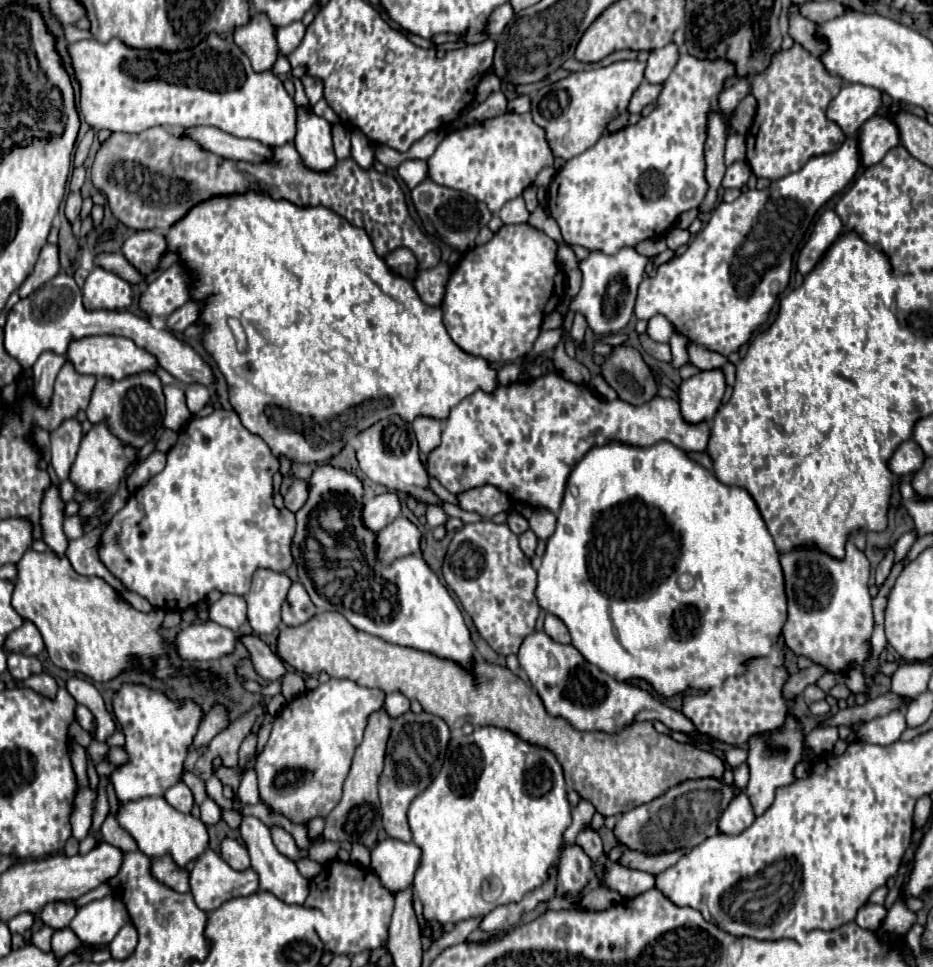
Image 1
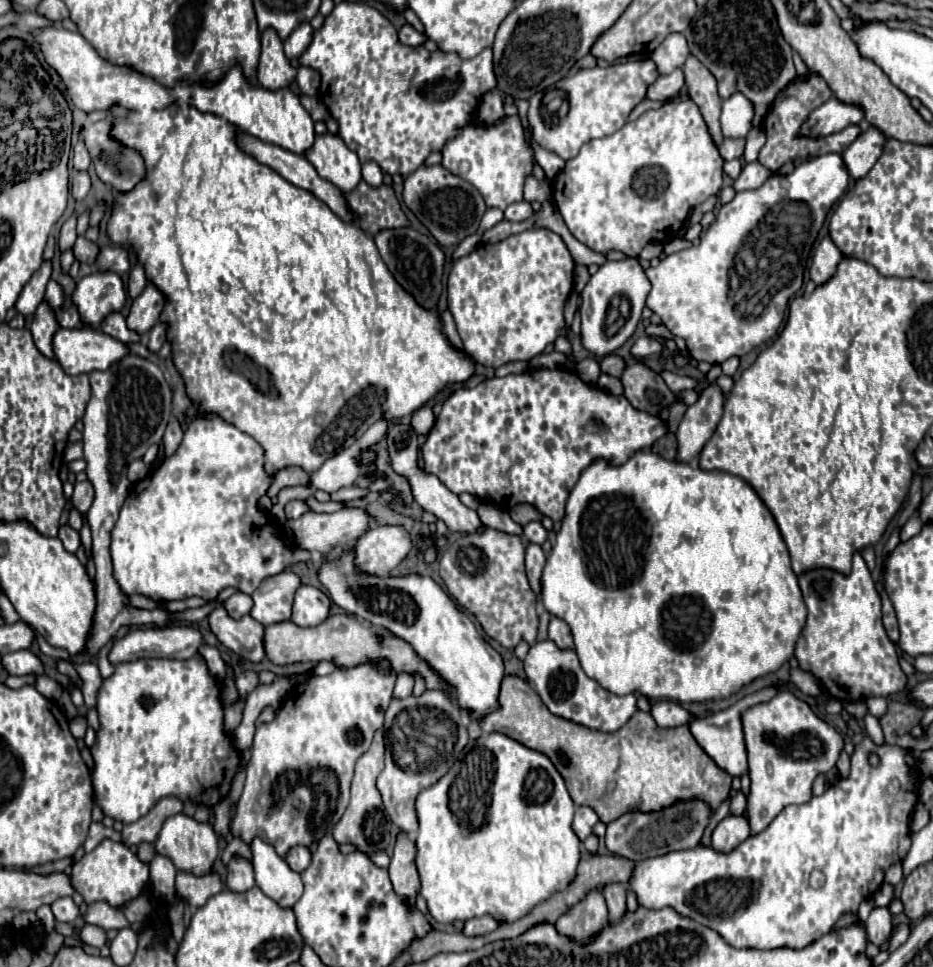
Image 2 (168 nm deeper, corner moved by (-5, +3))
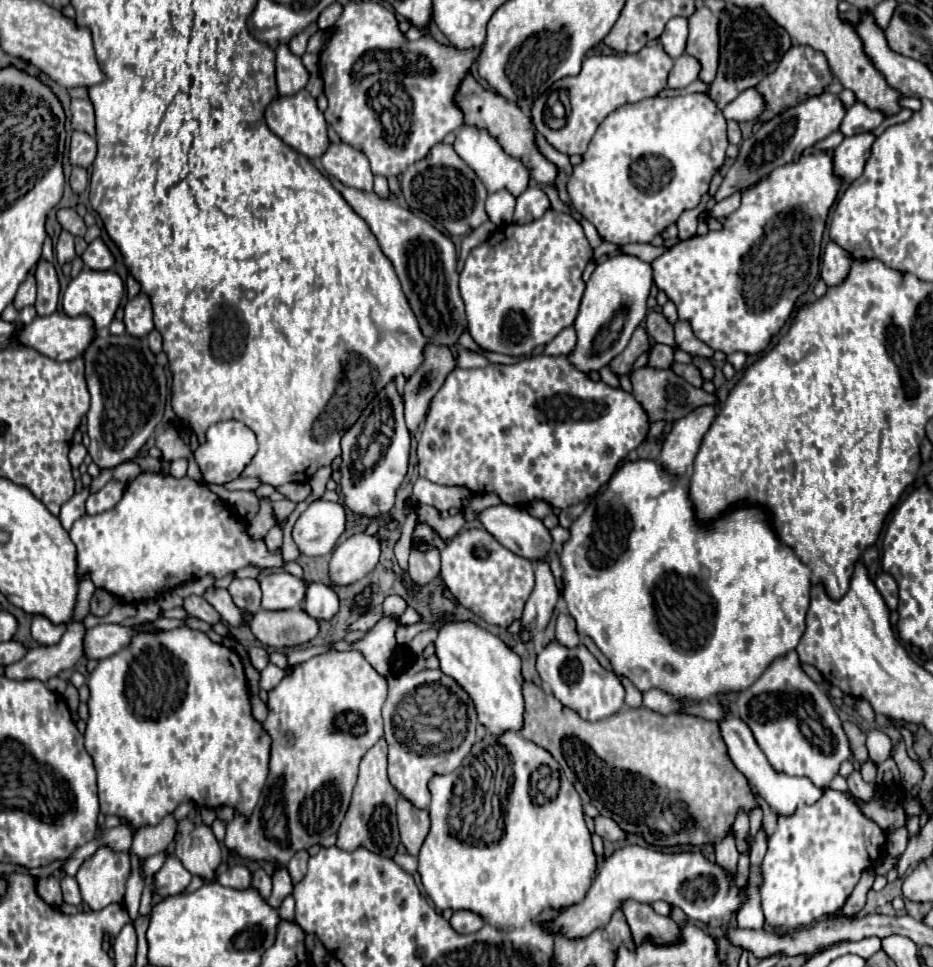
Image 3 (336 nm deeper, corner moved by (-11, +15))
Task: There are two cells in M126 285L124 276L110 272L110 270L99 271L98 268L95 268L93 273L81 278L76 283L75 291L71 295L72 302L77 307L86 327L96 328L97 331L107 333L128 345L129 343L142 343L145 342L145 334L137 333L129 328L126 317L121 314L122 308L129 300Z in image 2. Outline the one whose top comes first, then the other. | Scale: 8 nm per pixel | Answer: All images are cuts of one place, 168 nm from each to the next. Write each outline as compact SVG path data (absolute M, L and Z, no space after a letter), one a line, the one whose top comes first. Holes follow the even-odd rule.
M98 268L76 283L72 302L86 327L97 329L108 314L126 306L129 300L126 285L124 276L110 270L99 271Z
M121 311L111 312L107 317L103 318L98 325L97 331L107 333L109 336L124 342L129 343L142 343L145 342L145 334L137 333L135 330L129 328L128 321Z

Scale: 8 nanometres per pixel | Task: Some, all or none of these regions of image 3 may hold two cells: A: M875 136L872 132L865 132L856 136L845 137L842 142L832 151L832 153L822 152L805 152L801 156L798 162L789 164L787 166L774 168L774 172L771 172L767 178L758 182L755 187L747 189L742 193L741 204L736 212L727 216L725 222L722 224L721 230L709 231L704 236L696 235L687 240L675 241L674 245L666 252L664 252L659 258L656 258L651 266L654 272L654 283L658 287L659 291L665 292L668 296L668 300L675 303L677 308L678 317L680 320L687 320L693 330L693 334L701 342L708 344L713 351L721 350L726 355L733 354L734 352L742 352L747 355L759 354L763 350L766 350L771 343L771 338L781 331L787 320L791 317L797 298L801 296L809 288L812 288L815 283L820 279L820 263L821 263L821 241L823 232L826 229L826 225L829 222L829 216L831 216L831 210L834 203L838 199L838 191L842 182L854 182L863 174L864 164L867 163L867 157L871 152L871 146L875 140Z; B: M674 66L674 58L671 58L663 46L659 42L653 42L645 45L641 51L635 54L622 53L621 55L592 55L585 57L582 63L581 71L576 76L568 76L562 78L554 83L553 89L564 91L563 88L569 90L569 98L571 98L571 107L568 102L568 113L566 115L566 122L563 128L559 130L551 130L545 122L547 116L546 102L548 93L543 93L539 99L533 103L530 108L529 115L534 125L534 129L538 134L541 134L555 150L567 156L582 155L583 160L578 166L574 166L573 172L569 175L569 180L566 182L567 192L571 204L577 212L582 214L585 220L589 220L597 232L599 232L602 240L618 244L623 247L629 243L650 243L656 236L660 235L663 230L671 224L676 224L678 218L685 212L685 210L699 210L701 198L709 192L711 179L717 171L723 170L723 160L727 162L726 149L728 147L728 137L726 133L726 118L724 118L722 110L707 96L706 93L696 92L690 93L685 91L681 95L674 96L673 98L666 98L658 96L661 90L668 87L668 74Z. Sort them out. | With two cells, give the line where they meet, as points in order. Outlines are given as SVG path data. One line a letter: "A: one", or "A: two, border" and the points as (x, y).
A: two, border (831, 153), (832, 173), (841, 183)
B: two, border (657, 96), (645, 97), (613, 109), (598, 124), (587, 148), (581, 154)

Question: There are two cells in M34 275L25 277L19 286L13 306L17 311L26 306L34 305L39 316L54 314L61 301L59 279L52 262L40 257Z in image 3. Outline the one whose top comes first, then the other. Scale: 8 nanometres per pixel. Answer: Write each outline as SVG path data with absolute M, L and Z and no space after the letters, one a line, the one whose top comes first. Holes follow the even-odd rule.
M40 257L34 273L36 281L36 301L34 307L39 316L54 314L61 301L59 279L52 262Z
M34 275L25 277L25 281L19 286L15 298L13 298L13 306L17 311L26 306L34 305L36 301L36 281Z

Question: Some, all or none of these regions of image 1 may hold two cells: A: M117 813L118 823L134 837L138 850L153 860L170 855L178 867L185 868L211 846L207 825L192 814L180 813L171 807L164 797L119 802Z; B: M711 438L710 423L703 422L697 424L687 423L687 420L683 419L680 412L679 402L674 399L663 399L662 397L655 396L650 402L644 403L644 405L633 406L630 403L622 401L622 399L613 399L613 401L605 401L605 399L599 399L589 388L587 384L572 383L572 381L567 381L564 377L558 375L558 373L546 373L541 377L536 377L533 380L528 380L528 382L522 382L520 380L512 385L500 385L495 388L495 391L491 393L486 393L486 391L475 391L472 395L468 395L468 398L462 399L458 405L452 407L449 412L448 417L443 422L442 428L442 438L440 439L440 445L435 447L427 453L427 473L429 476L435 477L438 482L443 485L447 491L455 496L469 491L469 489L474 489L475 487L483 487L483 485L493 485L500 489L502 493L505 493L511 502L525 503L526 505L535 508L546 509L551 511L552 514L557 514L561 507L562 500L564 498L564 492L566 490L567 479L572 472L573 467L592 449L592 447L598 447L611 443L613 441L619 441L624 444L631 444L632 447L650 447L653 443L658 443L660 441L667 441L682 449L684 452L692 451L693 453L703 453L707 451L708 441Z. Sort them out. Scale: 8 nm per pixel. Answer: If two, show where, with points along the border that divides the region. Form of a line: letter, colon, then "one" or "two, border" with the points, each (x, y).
A: one
B: one

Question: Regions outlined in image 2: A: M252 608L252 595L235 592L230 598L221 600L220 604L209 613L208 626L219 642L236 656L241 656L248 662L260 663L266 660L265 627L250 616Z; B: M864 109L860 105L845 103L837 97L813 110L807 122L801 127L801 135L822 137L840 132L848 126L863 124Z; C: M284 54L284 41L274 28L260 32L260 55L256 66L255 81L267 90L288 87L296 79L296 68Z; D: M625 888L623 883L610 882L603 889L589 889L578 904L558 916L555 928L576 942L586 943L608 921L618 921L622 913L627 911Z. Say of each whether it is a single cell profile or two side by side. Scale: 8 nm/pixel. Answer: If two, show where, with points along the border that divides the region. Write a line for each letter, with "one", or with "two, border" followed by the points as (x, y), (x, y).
A: two, border (220, 603), (226, 613), (234, 619), (238, 619), (247, 613), (249, 614)
B: one
C: one
D: two, border (602, 889), (601, 893), (605, 900), (610, 920)

